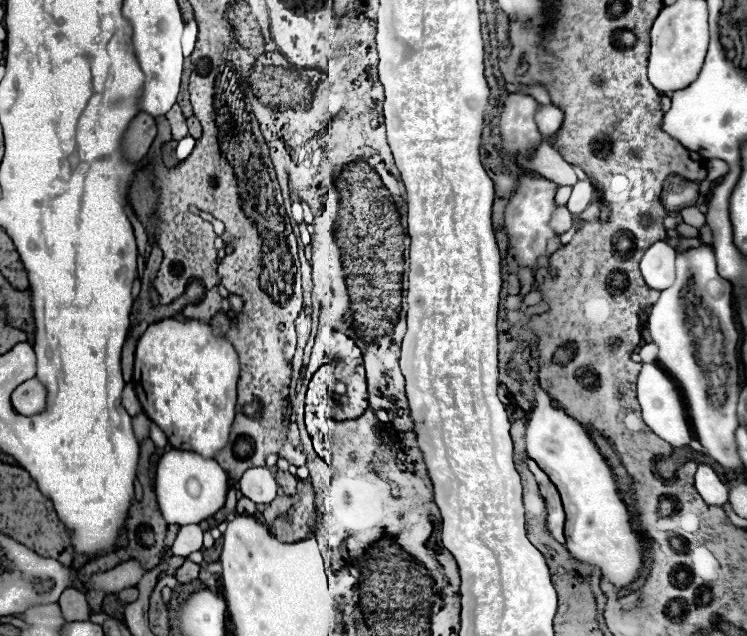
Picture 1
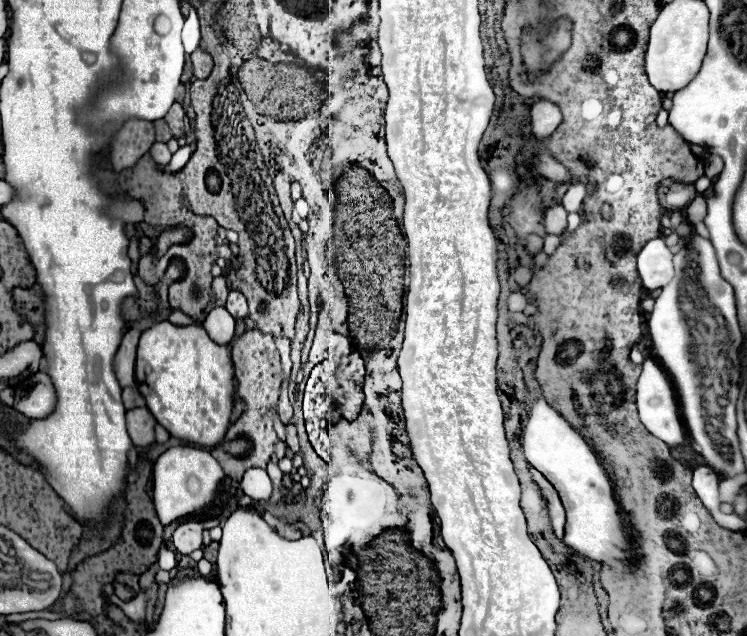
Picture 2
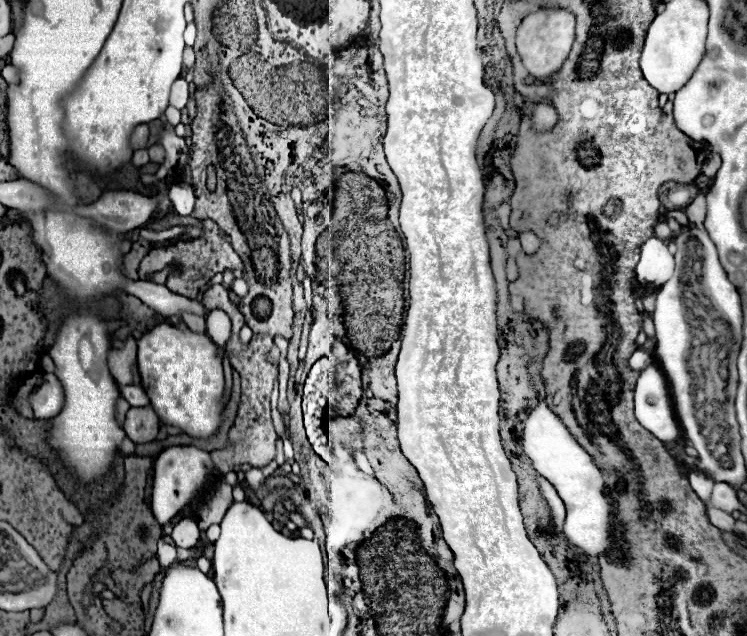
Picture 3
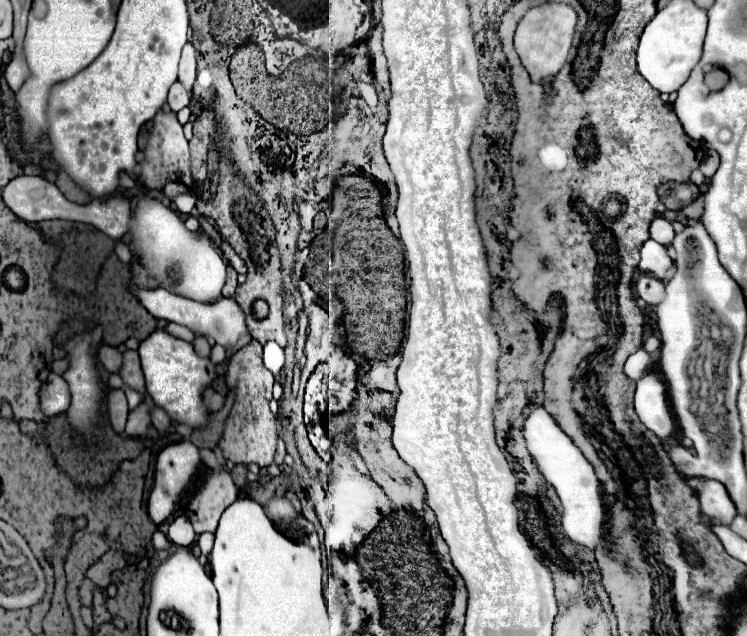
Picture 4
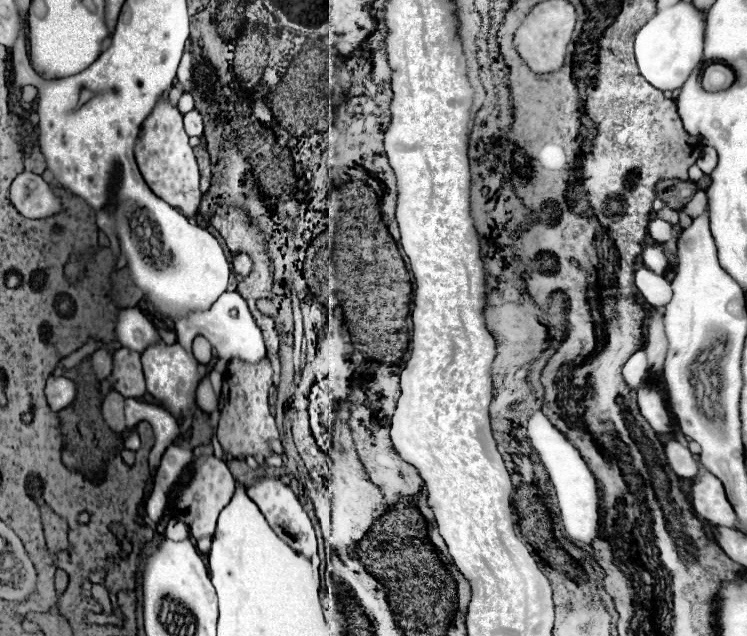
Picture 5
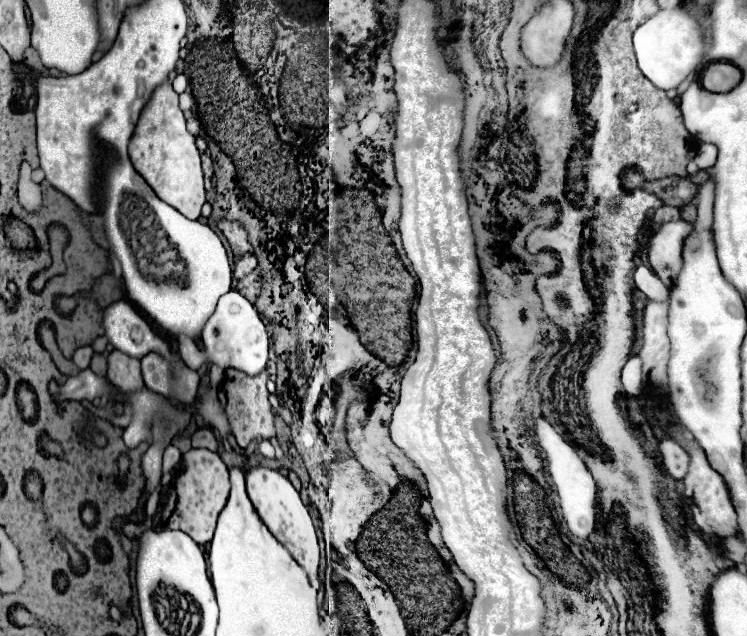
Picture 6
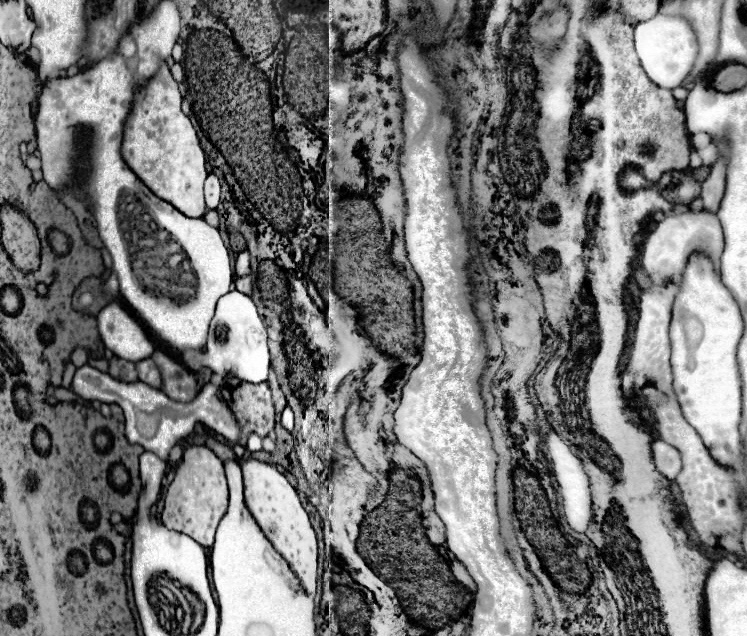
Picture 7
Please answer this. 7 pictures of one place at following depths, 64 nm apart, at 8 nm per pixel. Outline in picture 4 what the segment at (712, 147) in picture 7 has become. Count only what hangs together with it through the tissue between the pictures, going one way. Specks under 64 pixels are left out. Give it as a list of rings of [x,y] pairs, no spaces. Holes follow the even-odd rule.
[[[710,149],[707,153],[708,156],[706,156],[706,160],[700,164],[700,170],[702,170],[702,174],[704,174],[704,176],[710,176],[710,174],[714,174],[720,164],[720,158],[716,151]]]

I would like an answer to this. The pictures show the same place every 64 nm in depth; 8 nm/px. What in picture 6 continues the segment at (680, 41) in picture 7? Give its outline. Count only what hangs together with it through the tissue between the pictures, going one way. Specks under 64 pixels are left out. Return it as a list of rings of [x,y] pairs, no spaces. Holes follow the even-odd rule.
[[[682,4],[672,10],[660,10],[652,18],[648,18],[642,26],[636,28],[634,50],[636,50],[636,58],[638,58],[638,66],[642,74],[656,88],[672,90],[688,78],[688,74],[698,66],[704,54],[702,28],[698,20],[686,12]]]

